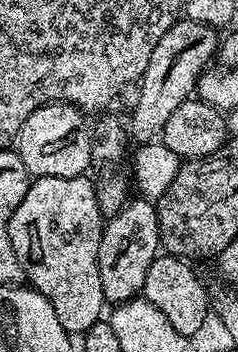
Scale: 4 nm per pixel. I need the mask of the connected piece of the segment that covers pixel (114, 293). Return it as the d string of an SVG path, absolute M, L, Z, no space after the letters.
M135 196L121 212L106 219L99 245L99 271L104 303L122 304L142 295L145 276L149 276L149 268L161 250L155 207L154 201Z

